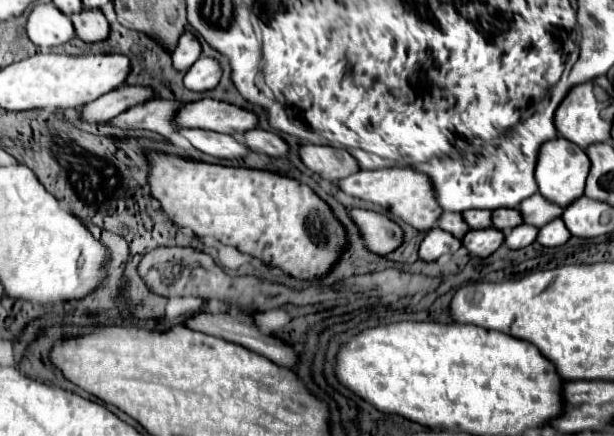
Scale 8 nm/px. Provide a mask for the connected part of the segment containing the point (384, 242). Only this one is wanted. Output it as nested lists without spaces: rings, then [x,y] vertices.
[[[350,209],[348,213],[356,223],[356,227],[360,229],[364,247],[370,253],[384,255],[394,251],[402,243],[402,229],[386,215],[366,211],[366,209]]]

